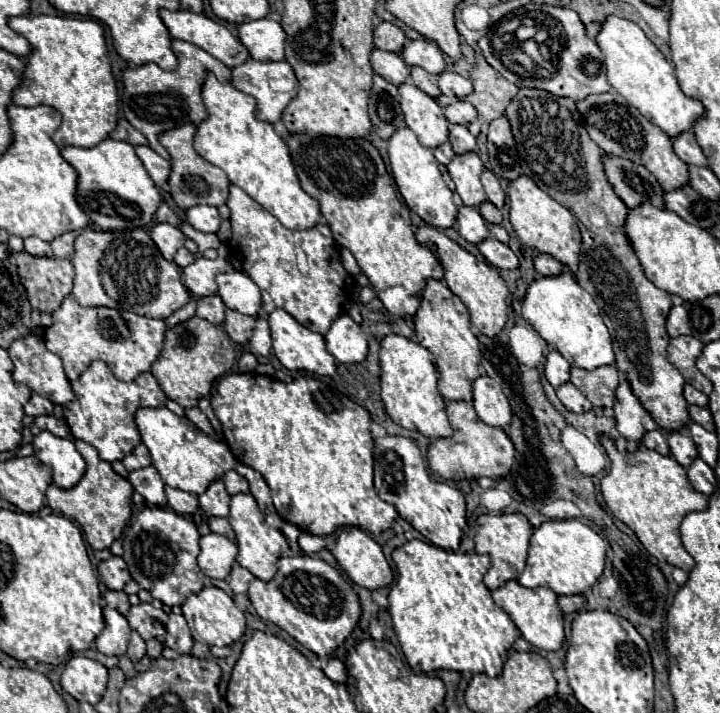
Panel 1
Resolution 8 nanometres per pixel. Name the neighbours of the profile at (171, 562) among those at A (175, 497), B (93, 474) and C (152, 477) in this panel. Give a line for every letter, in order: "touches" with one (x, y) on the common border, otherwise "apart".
A: touches (178, 512)
B: touches (125, 527)
C: touches (156, 505)

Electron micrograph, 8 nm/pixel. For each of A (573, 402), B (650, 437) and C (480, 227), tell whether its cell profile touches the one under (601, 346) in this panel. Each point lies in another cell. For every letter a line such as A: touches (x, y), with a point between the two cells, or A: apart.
A: apart
B: apart
C: apart

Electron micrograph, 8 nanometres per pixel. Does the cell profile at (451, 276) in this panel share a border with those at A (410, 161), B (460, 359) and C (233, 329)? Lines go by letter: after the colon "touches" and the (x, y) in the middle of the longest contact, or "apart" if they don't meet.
A: touches (434, 226)
B: touches (463, 304)
C: apart

